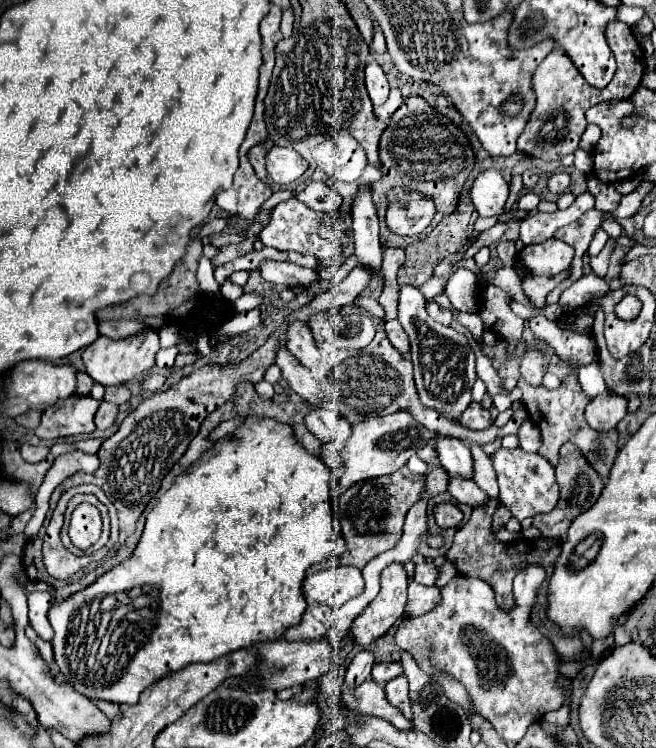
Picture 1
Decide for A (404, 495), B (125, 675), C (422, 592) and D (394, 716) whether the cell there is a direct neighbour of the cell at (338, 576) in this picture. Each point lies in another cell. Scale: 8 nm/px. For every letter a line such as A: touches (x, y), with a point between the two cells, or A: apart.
A: touches (352, 565)
B: touches (301, 591)
C: apart
D: apart

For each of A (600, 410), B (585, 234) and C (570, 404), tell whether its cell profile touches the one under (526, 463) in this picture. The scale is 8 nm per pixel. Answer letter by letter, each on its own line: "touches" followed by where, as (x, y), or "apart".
A: apart
B: apart
C: touches (546, 459)

